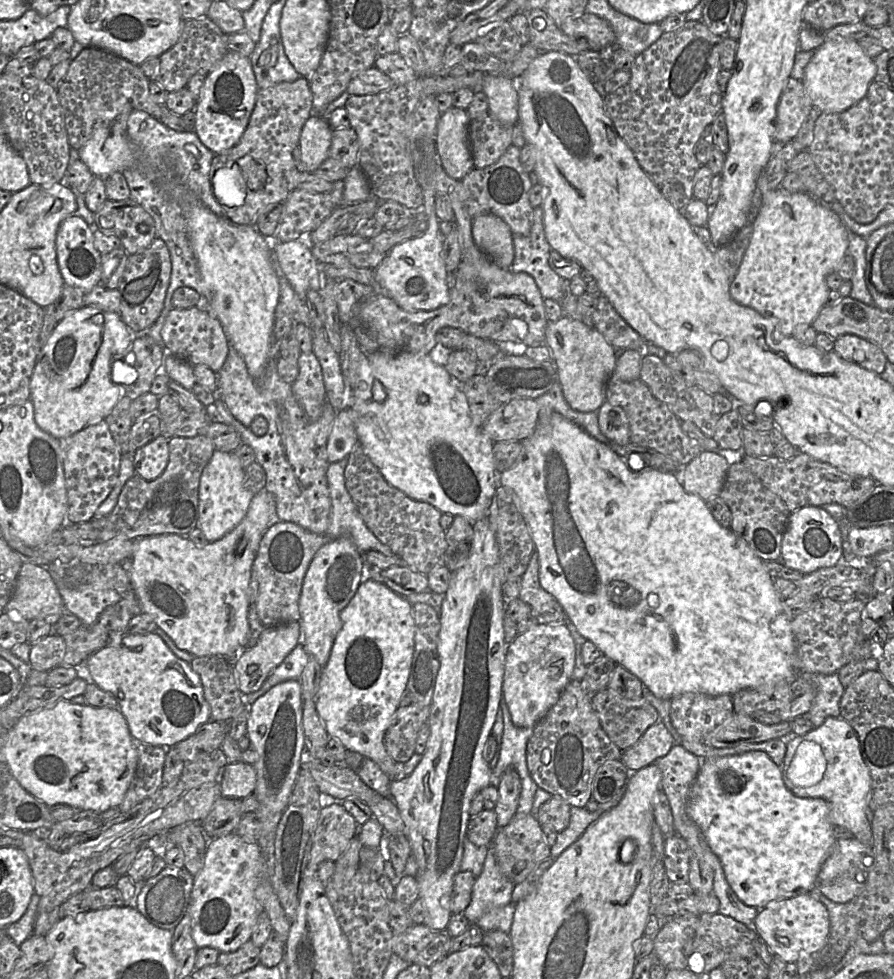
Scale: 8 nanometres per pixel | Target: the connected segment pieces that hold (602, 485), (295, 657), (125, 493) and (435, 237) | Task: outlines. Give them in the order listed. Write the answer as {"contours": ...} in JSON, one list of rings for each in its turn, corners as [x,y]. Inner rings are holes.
{"contours":[[[[559,413],[551,415],[547,426],[537,424],[534,433],[521,441],[522,453],[517,462],[499,475],[499,484],[510,488],[517,496],[521,513],[528,525],[535,551],[539,558],[541,587],[562,606],[565,616],[579,634],[593,642],[617,665],[637,676],[646,690],[659,699],[671,700],[687,692],[707,695],[733,695],[742,689],[756,689],[773,680],[795,680],[793,669],[795,652],[790,621],[785,615],[771,578],[761,560],[731,529],[724,528],[714,519],[706,502],[687,493],[671,472],[646,467],[639,472],[631,471],[609,446],[596,440],[579,426]]],[[[302,643],[297,644],[283,660],[283,662],[274,669],[265,686],[261,686],[258,691],[253,693],[241,693],[243,705],[247,706],[248,704],[251,704],[252,701],[257,698],[257,696],[261,697],[269,689],[279,683],[288,680],[299,680],[306,664],[308,663],[308,660],[309,654],[305,650]]],[[[204,435],[195,437],[174,437],[169,440],[169,462],[165,471],[155,480],[147,481],[135,474],[124,485],[117,504],[107,516],[106,525],[95,544],[114,538],[140,539],[146,536],[174,533],[188,535],[198,526],[199,519],[199,486],[202,472],[211,460],[215,449],[212,441]]],[[[422,186],[422,192],[427,220],[424,236],[395,246],[374,270],[377,282],[386,294],[409,312],[435,310],[450,302],[449,272],[443,259],[445,236],[439,229],[441,220],[435,213],[435,191],[432,186]]]]}

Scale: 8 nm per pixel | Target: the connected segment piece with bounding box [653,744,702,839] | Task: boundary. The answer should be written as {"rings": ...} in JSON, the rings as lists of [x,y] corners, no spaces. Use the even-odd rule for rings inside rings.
{"rings":[[[674,744],[668,754],[653,762],[662,774],[661,789],[671,807],[675,832],[683,839],[688,792],[701,762],[699,757],[680,744]]]}

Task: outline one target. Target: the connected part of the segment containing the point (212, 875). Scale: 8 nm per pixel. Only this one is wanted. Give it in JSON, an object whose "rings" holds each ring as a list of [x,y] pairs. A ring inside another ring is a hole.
{"rings":[[[231,832],[229,834],[223,835],[223,836],[218,837],[218,838],[209,839],[209,842],[208,842],[208,845],[207,845],[207,848],[206,848],[206,853],[205,853],[205,859],[204,859],[203,866],[202,866],[201,870],[197,873],[197,875],[195,875],[195,877],[194,877],[194,883],[193,883],[192,890],[191,890],[191,893],[190,893],[190,902],[189,902],[189,905],[188,905],[188,913],[191,916],[191,936],[192,936],[192,938],[193,938],[193,940],[194,940],[194,942],[195,942],[195,944],[198,948],[211,947],[211,948],[217,949],[219,952],[234,952],[241,945],[243,945],[246,941],[250,940],[251,934],[252,934],[252,932],[253,932],[253,930],[254,930],[254,928],[257,924],[258,916],[262,912],[262,906],[255,897],[255,890],[256,890],[257,886],[259,885],[259,883],[261,882],[262,879],[270,879],[270,878],[263,878],[263,863],[264,863],[264,855],[262,854],[258,844],[257,843],[247,843],[242,837],[237,835],[235,832]]]}

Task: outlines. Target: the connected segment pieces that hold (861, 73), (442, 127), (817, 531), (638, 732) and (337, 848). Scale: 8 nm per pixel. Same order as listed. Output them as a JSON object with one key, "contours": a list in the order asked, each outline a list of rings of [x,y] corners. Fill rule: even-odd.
{"contours":[[[[828,40],[818,49],[805,69],[803,83],[811,103],[819,113],[839,113],[854,106],[868,92],[877,66],[857,40]]],[[[453,106],[438,121],[436,149],[445,172],[455,180],[462,180],[474,169],[468,134],[470,120],[467,110]]],[[[804,506],[792,512],[782,538],[781,561],[803,575],[833,567],[843,554],[842,535],[837,521],[822,507]]],[[[605,688],[594,695],[591,703],[602,729],[621,751],[633,746],[650,726],[660,721],[657,710],[645,697],[623,699]]],[[[343,804],[321,809],[316,829],[310,840],[307,867],[318,867],[323,861],[336,862],[357,836],[359,825]]]]}

